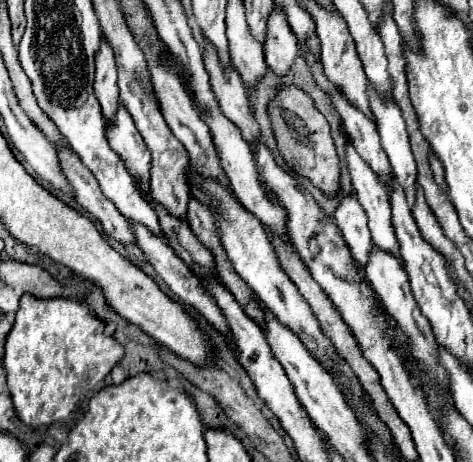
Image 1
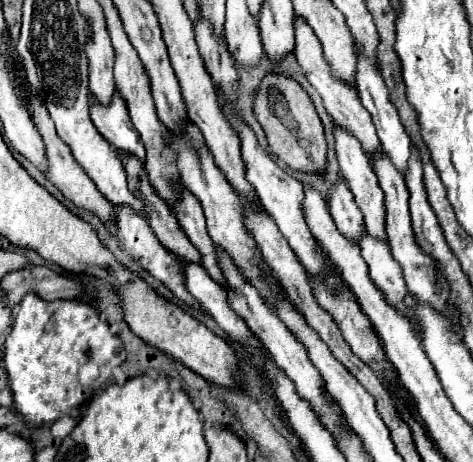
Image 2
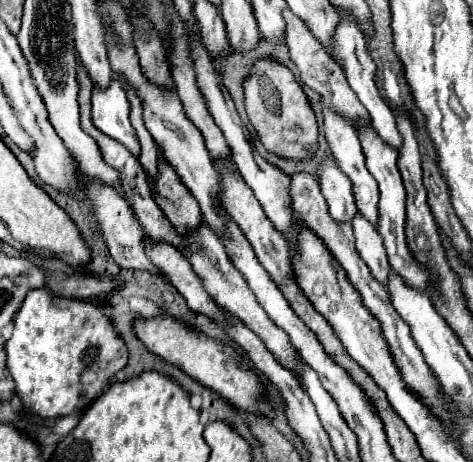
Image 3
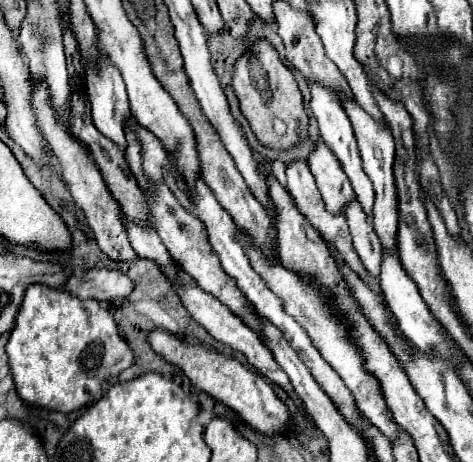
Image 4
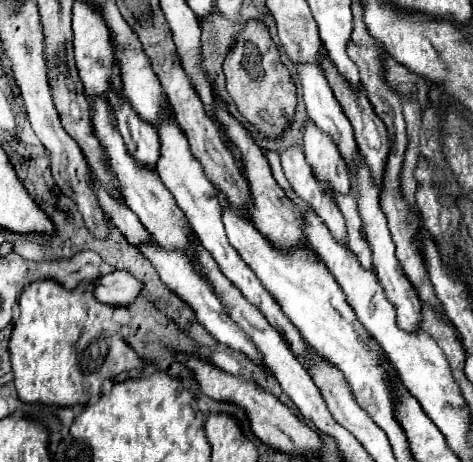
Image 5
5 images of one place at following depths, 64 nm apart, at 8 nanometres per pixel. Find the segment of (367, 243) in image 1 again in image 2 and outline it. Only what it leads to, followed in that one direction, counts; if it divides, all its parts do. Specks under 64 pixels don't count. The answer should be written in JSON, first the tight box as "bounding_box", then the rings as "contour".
{"bounding_box":[328,180,364,242],"contour":[[[336,180],[328,190],[328,208],[340,232],[344,232],[344,236],[352,236],[356,242],[360,238],[360,228],[364,228],[364,220],[346,180]]]}

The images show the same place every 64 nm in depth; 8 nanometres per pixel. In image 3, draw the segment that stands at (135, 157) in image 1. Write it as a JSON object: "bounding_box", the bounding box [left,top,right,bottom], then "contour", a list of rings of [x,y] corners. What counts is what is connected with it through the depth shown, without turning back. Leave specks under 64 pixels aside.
{"bounding_box":[92,76,140,156],"contour":[[[112,76],[106,88],[92,88],[92,122],[106,136],[124,144],[134,156],[140,154],[140,144],[128,120],[130,102],[124,84],[118,76]]]}

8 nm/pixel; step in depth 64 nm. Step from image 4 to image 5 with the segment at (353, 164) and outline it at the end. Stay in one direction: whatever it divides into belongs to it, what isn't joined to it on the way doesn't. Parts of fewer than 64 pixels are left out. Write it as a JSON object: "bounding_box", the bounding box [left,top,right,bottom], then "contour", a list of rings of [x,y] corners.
{"bounding_box":[296,62,356,164],"contour":[[[296,62],[298,80],[302,84],[302,98],[308,116],[318,124],[320,130],[330,132],[332,140],[340,148],[340,154],[352,164],[352,152],[356,152],[356,140],[352,134],[352,124],[348,122],[342,106],[334,100],[334,94],[322,74],[322,70],[312,62]]]}

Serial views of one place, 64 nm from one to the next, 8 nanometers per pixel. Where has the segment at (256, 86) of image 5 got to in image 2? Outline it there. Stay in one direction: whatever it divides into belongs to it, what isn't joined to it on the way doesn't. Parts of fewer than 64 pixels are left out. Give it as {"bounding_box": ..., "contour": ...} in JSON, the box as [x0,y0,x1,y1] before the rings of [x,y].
{"bounding_box":[252,72,326,172],"contour":[[[268,72],[254,94],[252,112],[266,134],[270,152],[276,154],[282,162],[286,162],[294,170],[304,170],[304,172],[316,172],[324,168],[326,162],[324,128],[310,96],[294,78]]]}

